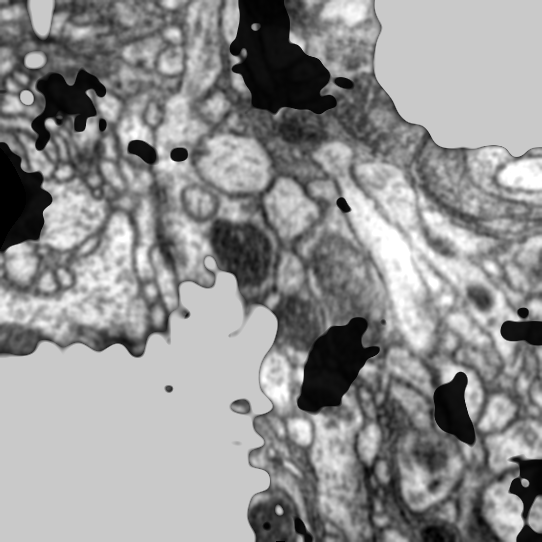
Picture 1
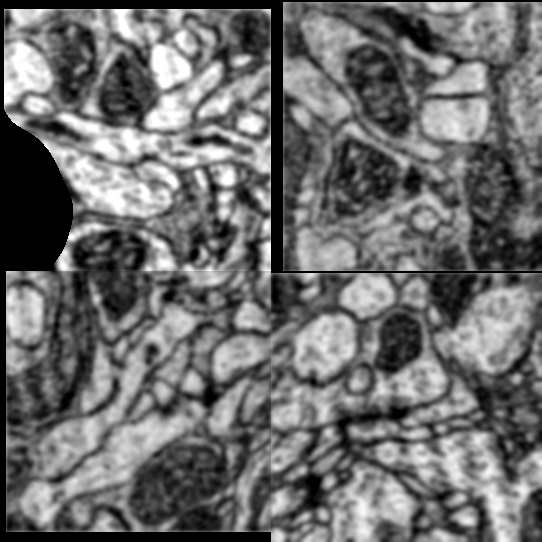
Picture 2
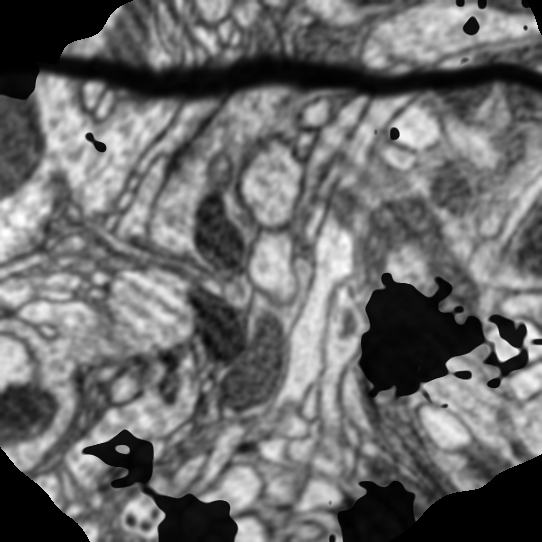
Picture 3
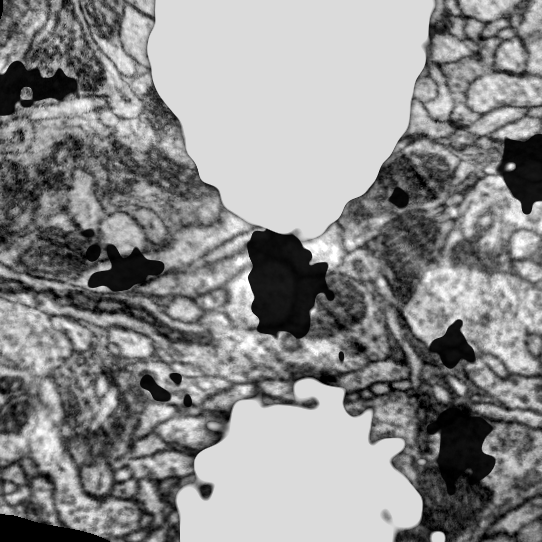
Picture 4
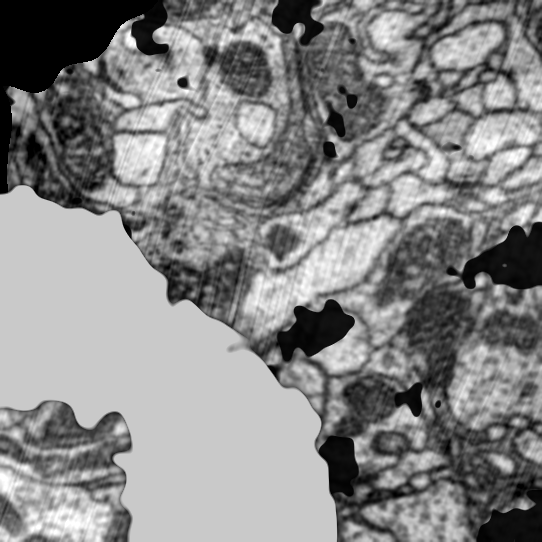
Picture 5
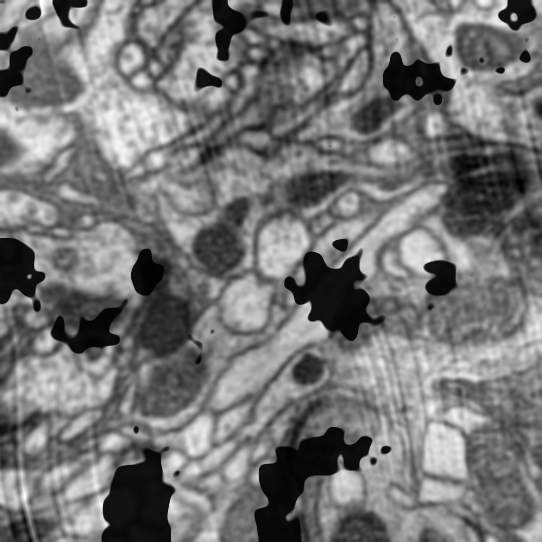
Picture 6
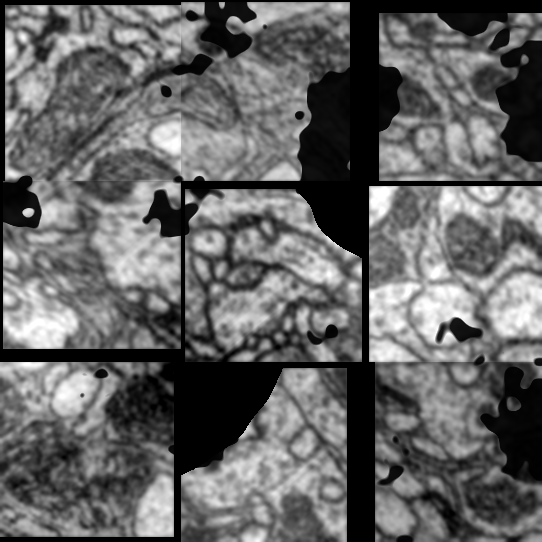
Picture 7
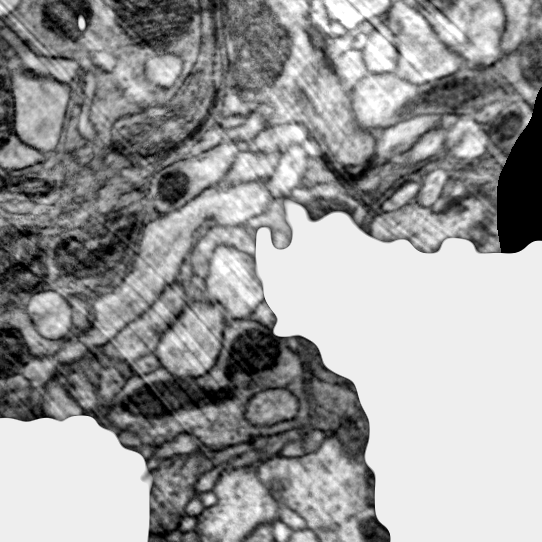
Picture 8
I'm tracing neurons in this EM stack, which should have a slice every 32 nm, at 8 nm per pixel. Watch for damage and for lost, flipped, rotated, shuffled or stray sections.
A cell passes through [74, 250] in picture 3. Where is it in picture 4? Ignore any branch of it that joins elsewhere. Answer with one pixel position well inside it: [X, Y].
[443, 395]

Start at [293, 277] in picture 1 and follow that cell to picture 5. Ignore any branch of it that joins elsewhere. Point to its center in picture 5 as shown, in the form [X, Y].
[393, 363]

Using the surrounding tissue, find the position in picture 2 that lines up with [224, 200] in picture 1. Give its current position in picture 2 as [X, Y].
[361, 356]

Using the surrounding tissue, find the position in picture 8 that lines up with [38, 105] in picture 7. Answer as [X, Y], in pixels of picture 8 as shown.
[273, 0]

